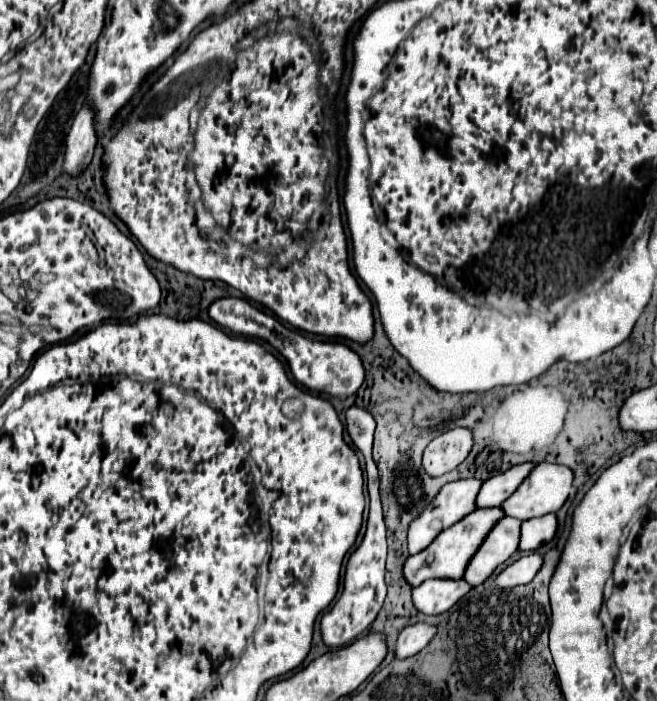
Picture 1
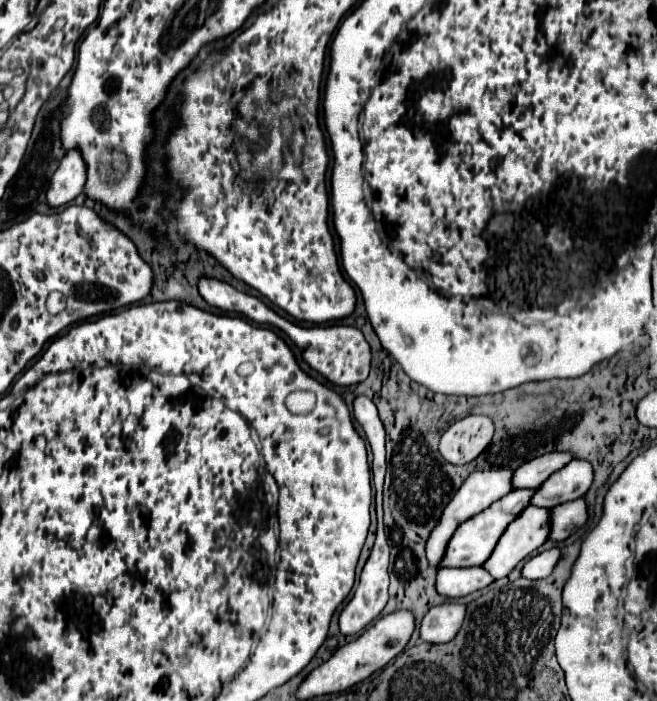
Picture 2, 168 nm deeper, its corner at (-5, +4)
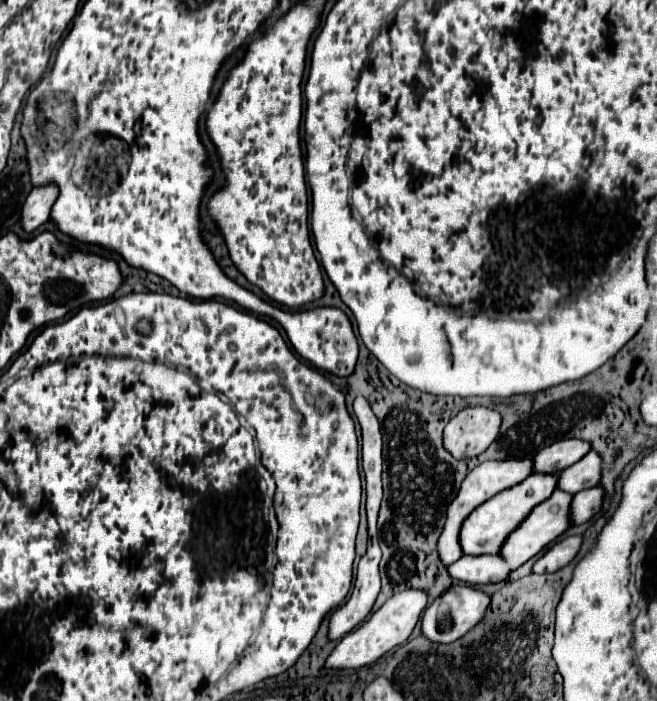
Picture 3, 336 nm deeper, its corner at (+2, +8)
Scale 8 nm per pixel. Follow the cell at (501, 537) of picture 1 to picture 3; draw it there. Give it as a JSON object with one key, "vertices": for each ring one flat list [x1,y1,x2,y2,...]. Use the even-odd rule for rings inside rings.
{"vertices":[[555,490,545,502,541,502,541,506,535,506,529,512,529,518,525,518,525,522,521,522,521,526,513,530,509,538,505,538,505,546,501,546,499,554,501,558,505,558,505,562,509,562,511,570,519,568,529,558,537,556,549,542,553,542,557,536,561,536,569,528,569,502,571,502,571,494,563,490]]}

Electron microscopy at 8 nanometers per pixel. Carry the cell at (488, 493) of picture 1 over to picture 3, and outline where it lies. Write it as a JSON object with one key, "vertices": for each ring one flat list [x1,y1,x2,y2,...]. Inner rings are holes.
{"vertices":[[559,440,537,452,537,456,533,458,533,472,557,474,581,460,589,450,589,442,585,440]]}

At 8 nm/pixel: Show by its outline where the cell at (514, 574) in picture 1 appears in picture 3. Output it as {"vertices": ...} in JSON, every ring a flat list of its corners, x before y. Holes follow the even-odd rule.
{"vertices":[[569,536,569,538,555,542,541,558,535,560,533,572,547,574,547,572,555,572,555,570,567,566,579,552,579,546,581,546,581,536]]}

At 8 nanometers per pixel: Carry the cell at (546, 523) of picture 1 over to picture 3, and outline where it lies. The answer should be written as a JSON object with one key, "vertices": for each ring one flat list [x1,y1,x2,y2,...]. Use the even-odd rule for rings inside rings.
{"vertices":[[599,486,577,492,573,496,571,512,569,512,571,526,577,526,577,524,587,522,601,508,601,498,603,498,603,490]]}

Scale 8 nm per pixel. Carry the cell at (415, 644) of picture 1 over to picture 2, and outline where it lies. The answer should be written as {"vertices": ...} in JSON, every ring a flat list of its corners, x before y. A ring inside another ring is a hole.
{"vertices":[[444,602,440,606,434,606,428,610,420,624,420,638,432,644,450,642,462,628,464,616,466,616,464,604]]}

